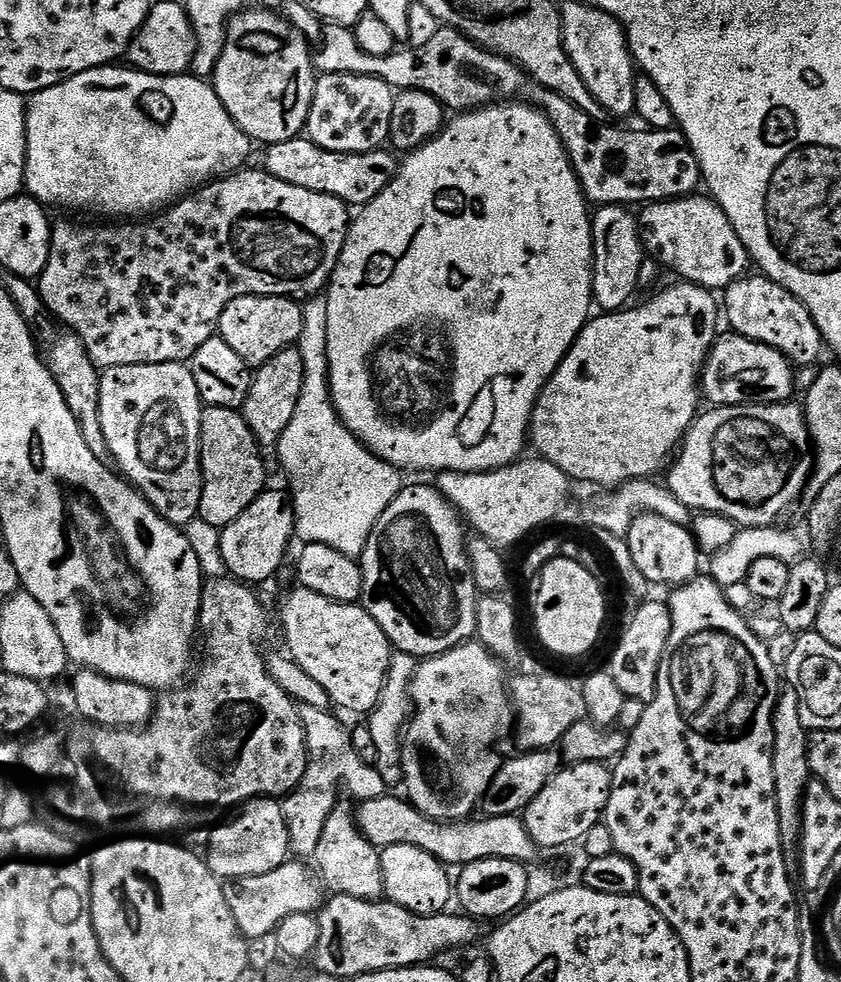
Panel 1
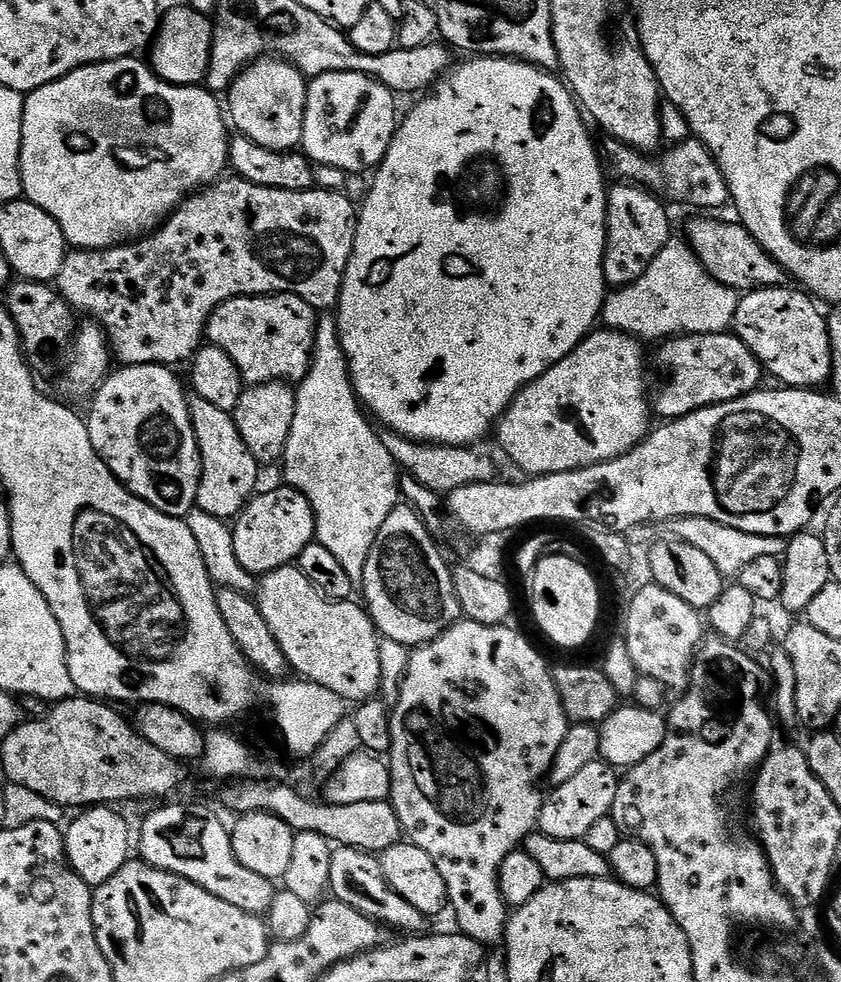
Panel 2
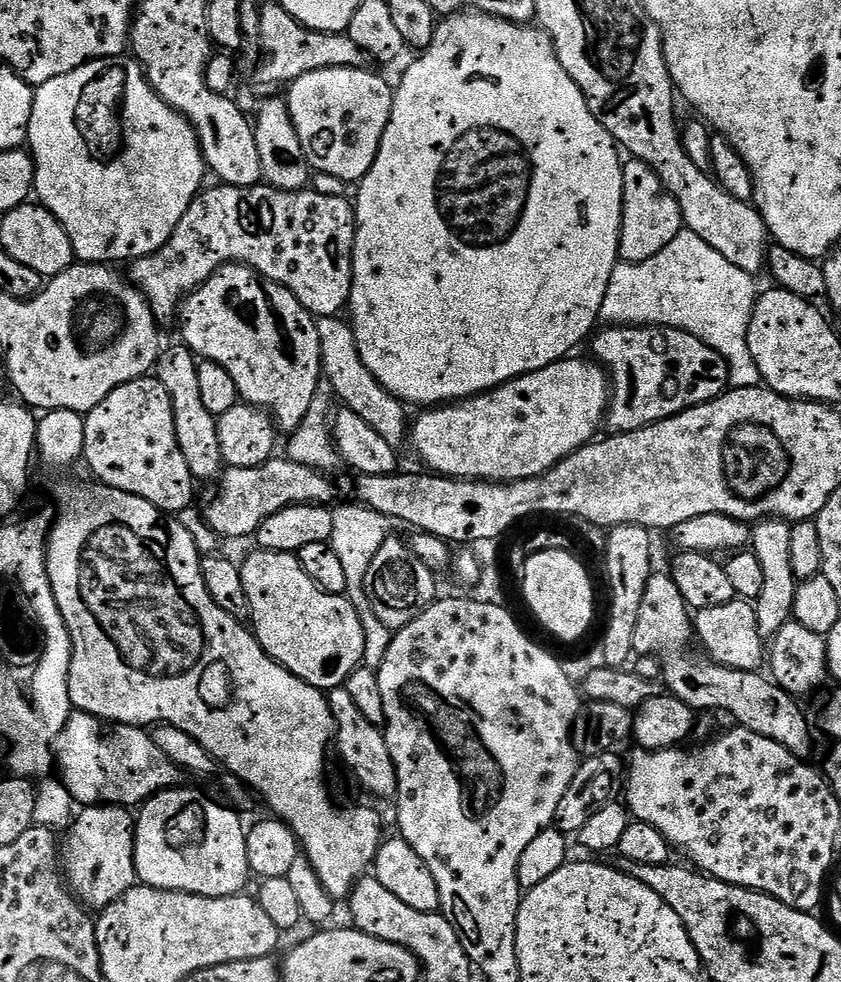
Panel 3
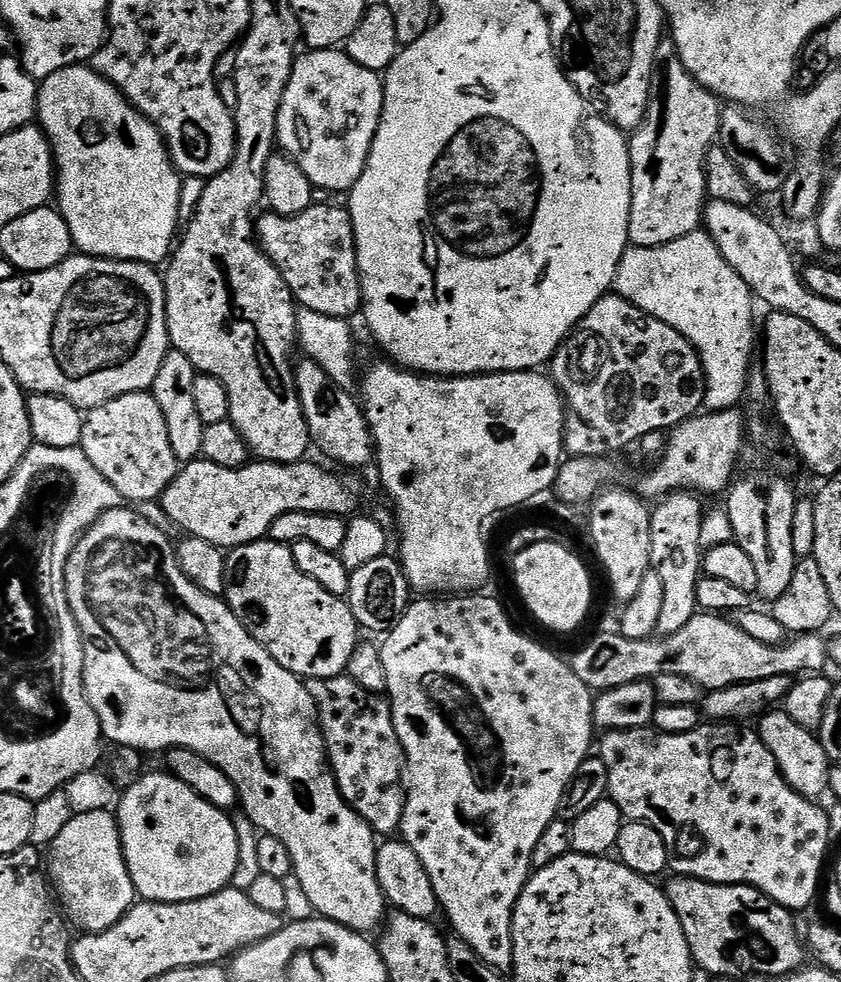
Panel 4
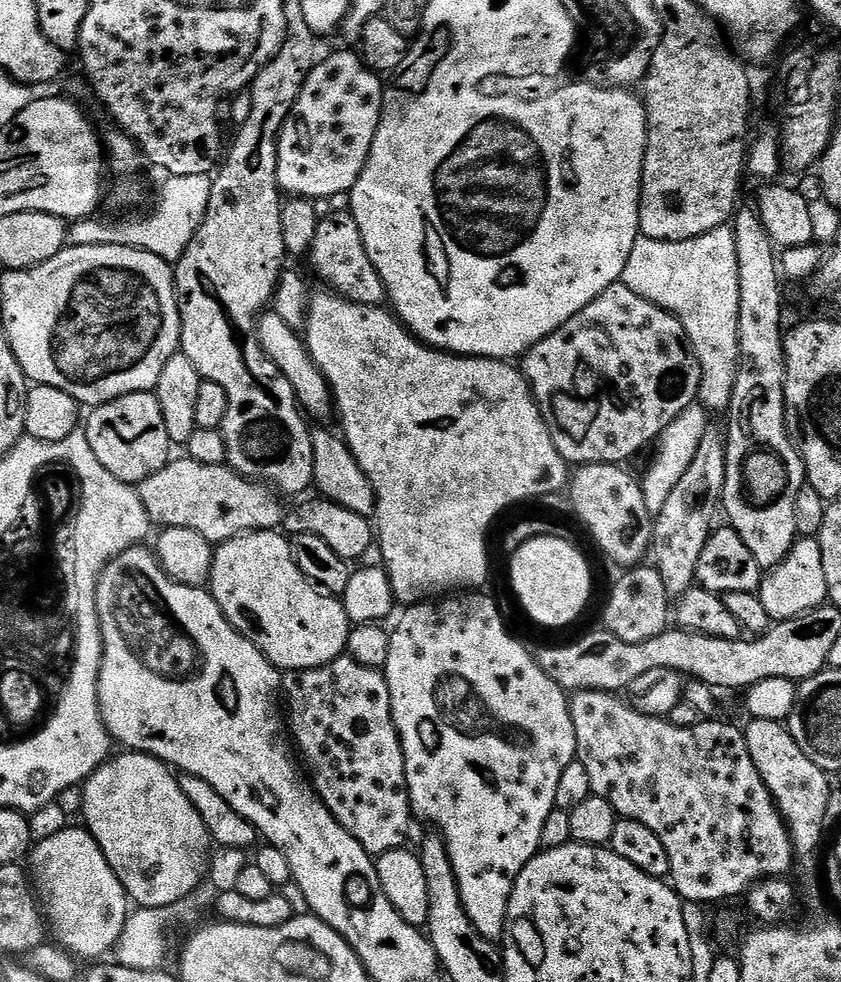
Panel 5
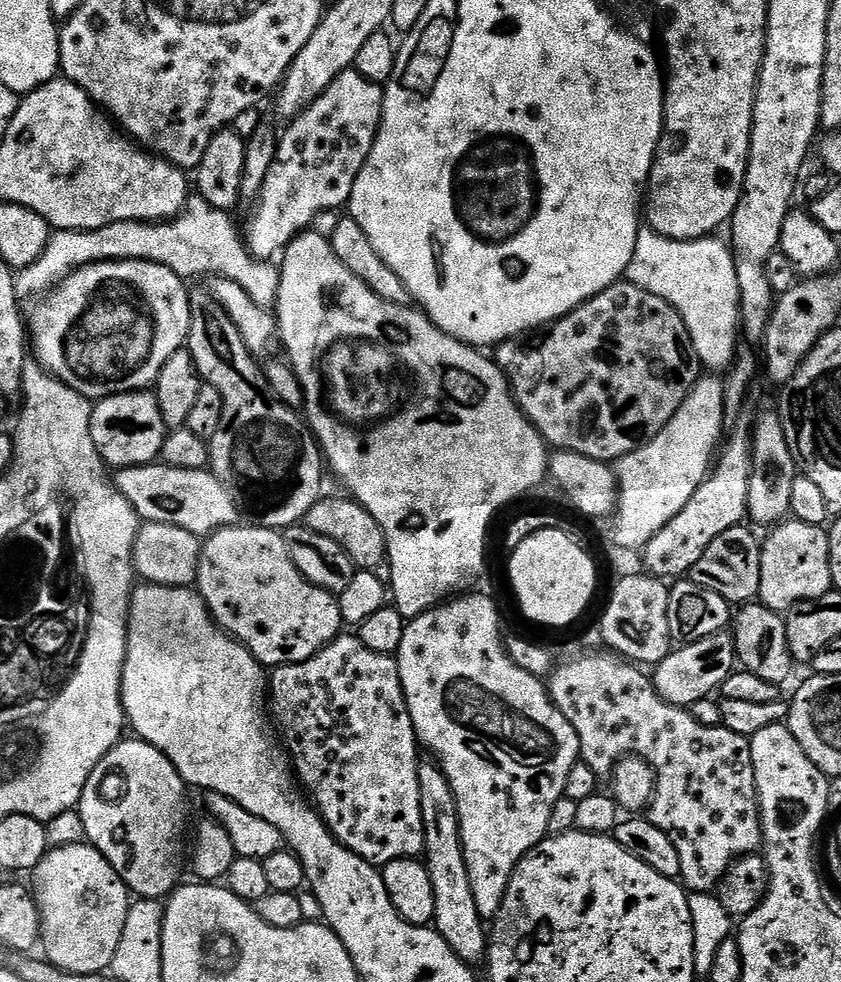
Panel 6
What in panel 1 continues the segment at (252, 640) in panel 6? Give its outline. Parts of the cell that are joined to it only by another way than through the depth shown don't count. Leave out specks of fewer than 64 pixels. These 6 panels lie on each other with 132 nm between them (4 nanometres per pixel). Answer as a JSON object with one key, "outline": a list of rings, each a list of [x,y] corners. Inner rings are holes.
{"outline":[[[296,586],[280,608],[280,624],[292,659],[330,694],[333,705],[348,712],[372,712],[384,692],[394,649],[382,626],[359,603],[335,604],[314,590]]]}

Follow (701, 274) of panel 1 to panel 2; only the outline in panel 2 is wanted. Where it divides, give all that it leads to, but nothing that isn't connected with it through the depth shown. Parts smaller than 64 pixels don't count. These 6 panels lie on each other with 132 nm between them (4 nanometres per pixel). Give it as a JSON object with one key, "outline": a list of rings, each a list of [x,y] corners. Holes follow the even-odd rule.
{"outline":[[[700,214],[697,220],[688,224],[686,243],[702,262],[702,266],[722,286],[732,288],[736,293],[753,292],[756,288],[779,288],[789,283],[790,277],[767,250],[739,222],[727,224],[724,220],[707,220]]]}

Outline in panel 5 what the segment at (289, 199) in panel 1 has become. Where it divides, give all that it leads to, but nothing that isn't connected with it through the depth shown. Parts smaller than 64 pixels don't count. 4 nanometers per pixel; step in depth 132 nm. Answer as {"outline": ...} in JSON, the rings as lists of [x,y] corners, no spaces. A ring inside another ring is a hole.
{"outline":[[[351,211],[332,212],[316,225],[316,236],[312,239],[310,257],[312,268],[321,280],[336,295],[346,298],[355,304],[369,304],[382,308],[388,304],[388,291],[374,270],[374,262],[370,262],[370,254],[366,254],[366,246],[362,242],[362,234],[358,230],[358,222]]]}

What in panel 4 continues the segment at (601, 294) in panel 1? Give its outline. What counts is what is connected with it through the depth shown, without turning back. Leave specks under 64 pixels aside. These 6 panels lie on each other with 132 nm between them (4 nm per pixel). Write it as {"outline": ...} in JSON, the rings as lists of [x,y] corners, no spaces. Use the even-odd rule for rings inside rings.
{"outline":[[[673,58],[664,72],[664,85],[648,105],[643,123],[631,133],[628,141],[632,162],[632,206],[628,239],[637,248],[666,246],[686,234],[697,231],[704,223],[704,209],[709,199],[706,161],[708,152],[720,135],[722,101],[688,73],[680,58]]]}

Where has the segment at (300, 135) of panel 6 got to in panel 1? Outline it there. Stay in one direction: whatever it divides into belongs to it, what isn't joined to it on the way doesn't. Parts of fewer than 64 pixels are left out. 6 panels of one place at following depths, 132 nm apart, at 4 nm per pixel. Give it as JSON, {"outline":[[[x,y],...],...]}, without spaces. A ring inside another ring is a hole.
{"outline":[[[350,74],[321,75],[316,82],[308,115],[307,139],[326,150],[346,154],[383,149],[389,143],[393,97],[394,89],[378,78]]]}

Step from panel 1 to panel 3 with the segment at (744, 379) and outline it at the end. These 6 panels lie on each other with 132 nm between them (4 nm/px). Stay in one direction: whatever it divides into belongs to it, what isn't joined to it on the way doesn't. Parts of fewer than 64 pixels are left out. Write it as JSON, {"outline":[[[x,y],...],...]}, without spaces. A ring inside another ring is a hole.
{"outline":[[[608,326],[591,337],[591,355],[602,365],[610,377],[610,399],[606,424],[616,432],[633,432],[660,420],[669,420],[687,408],[718,398],[729,387],[728,363],[698,338],[677,328],[651,326]]]}

